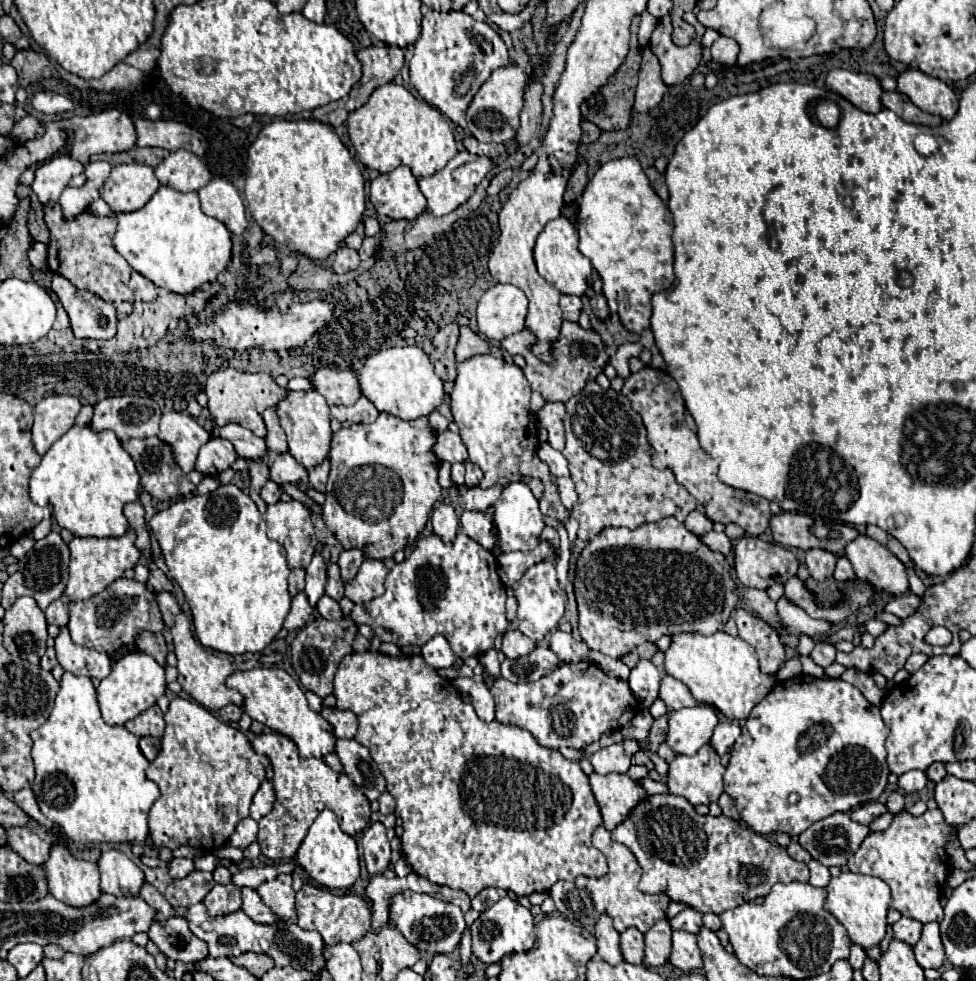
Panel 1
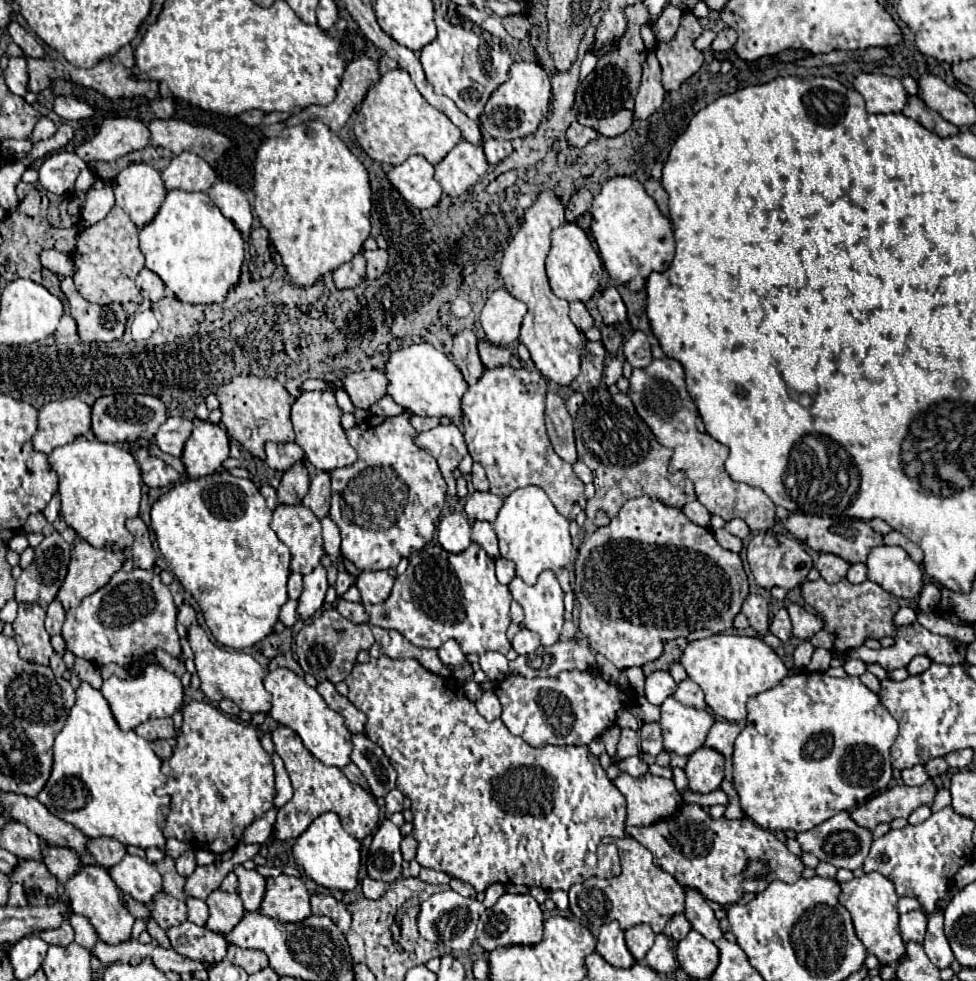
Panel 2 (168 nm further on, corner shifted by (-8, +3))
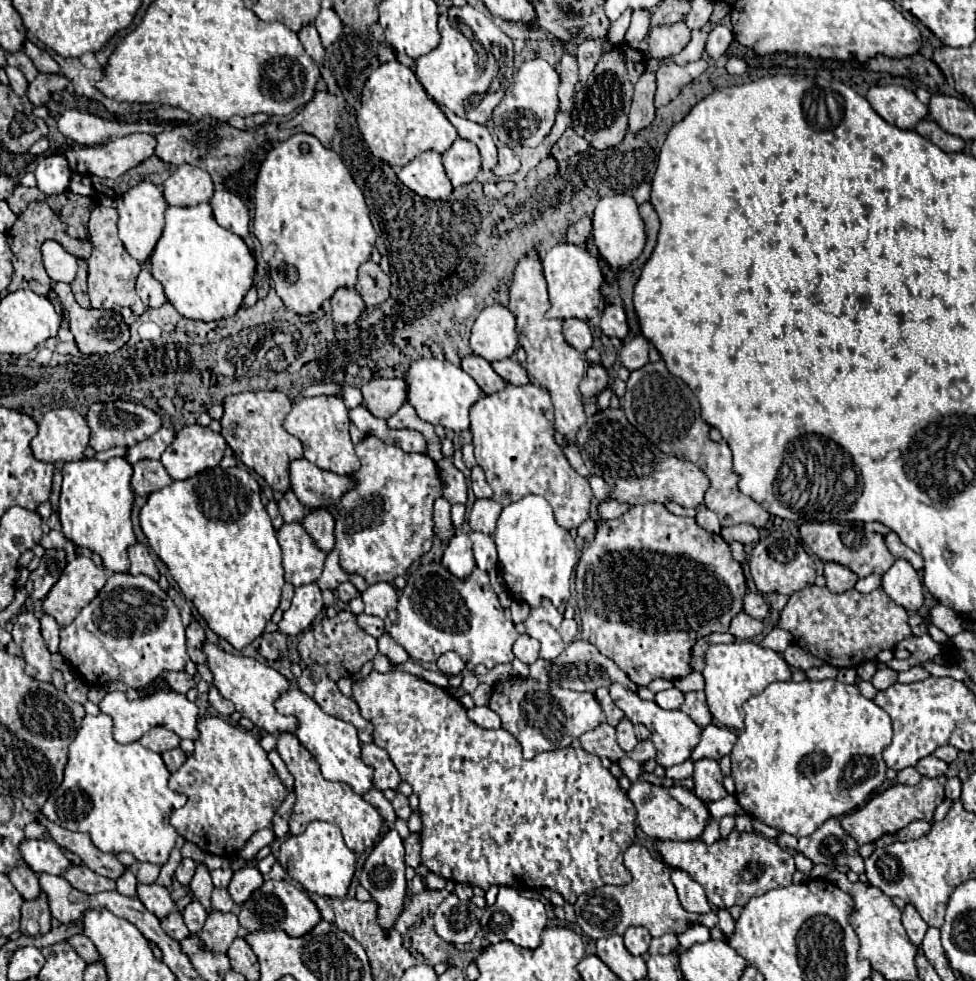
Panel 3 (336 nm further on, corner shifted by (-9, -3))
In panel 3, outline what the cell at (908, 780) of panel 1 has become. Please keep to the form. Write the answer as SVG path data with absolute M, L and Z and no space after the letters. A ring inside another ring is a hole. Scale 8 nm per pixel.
M906 767L906 769L898 771L898 777L896 777L896 781L902 785L918 785L920 779L922 779L922 775L914 767Z

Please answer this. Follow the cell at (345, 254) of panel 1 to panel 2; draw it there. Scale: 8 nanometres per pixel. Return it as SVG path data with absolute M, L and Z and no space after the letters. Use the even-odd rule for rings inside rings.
M355 255L349 263L341 265L337 271L333 271L333 283L339 291L343 289L355 289L365 279L365 259L363 255Z

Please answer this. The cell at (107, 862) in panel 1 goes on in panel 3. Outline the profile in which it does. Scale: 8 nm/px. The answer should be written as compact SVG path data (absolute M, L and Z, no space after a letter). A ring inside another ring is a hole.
M138 883L136 885L136 897L144 903L144 907L154 913L158 919L164 919L170 911L176 911L176 905L168 893L166 887L158 883Z

